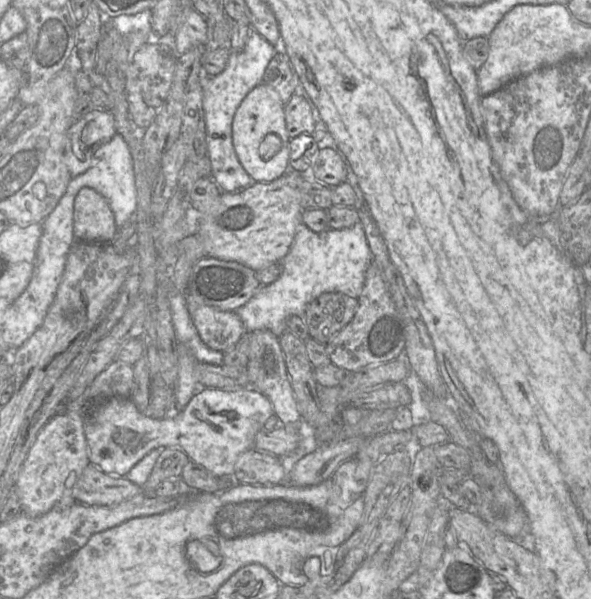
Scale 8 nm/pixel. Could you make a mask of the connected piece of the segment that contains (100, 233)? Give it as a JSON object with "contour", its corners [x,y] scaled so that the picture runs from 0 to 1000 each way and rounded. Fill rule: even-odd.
{"contour":[[[152,312],[134,317],[125,339],[125,392],[144,404],[190,404],[198,377],[178,329]]]}

